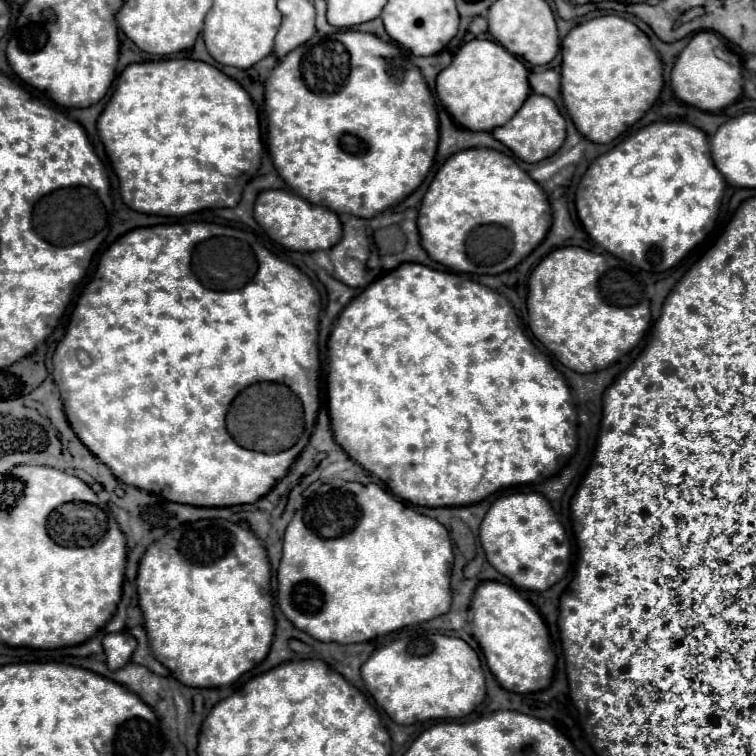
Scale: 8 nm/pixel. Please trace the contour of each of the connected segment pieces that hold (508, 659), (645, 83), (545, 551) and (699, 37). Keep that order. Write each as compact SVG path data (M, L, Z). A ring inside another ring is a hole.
M483 582L477 586L473 600L471 632L479 642L489 670L509 692L539 692L551 684L555 655L549 643L549 632L539 612L521 594L503 582Z
M609 14L575 26L561 42L561 92L567 114L591 142L609 144L633 126L663 88L663 62L633 22Z
M517 492L497 498L487 510L479 540L487 562L507 576L516 588L543 592L559 582L571 566L571 544L549 500L538 492Z
M703 30L703 32L697 32L689 40L685 50L677 56L677 62L671 72L671 84L673 84L675 96L681 102L697 106L699 110L705 110L705 112L719 112L741 96L743 92L741 64L739 62L733 64L729 58L719 54L719 50L727 54L723 40L715 32Z

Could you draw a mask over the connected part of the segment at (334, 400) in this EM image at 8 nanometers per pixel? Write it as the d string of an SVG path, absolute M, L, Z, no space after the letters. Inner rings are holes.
M405 262L385 276L377 278L373 284L369 284L369 288L365 288L343 308L337 318L337 328L333 328L329 336L328 357L328 413L337 444L367 472L381 478L397 498L407 500L415 506L467 506L481 502L487 496L506 488L542 483L560 472L563 464L558 463L559 458L570 459L571 442L575 448L577 414L563 374L559 374L551 366L547 356L539 352L539 348L525 336L521 320L517 318L511 302L503 294L461 274ZM527 438L541 438L541 444L529 446Z

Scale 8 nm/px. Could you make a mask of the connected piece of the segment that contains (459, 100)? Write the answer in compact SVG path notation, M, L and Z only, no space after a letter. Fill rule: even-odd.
M469 40L465 42L457 54L453 56L453 62L439 72L437 76L437 96L441 98L441 102L445 104L445 108L449 110L449 114L453 116L453 120L467 128L467 130L485 130L491 132L493 128L499 128L503 124L507 124L515 112L523 106L523 102L527 100L527 96L531 94L529 88L529 80L527 80L529 72L525 68L525 64L511 52L507 52L503 46L499 46L493 40Z

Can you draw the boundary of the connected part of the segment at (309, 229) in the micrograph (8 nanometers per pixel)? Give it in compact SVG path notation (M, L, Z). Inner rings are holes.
M265 190L255 200L255 220L265 228L267 236L287 250L329 250L341 238L341 222L335 212L315 206L285 190Z

